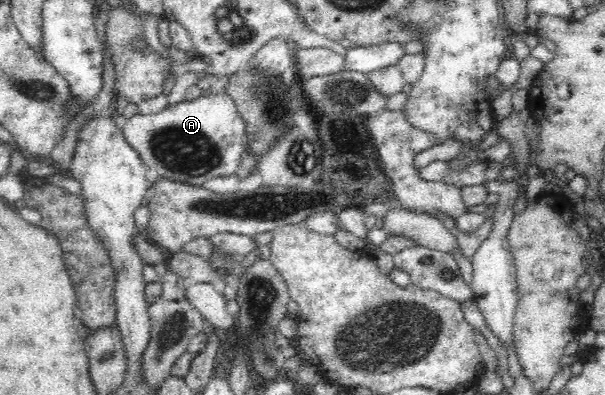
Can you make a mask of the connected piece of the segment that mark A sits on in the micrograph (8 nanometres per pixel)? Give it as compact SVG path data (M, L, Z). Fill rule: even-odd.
M224 93L168 105L156 114L138 113L122 127L127 143L159 177L201 186L212 177L233 175L243 153L246 123L235 102Z

